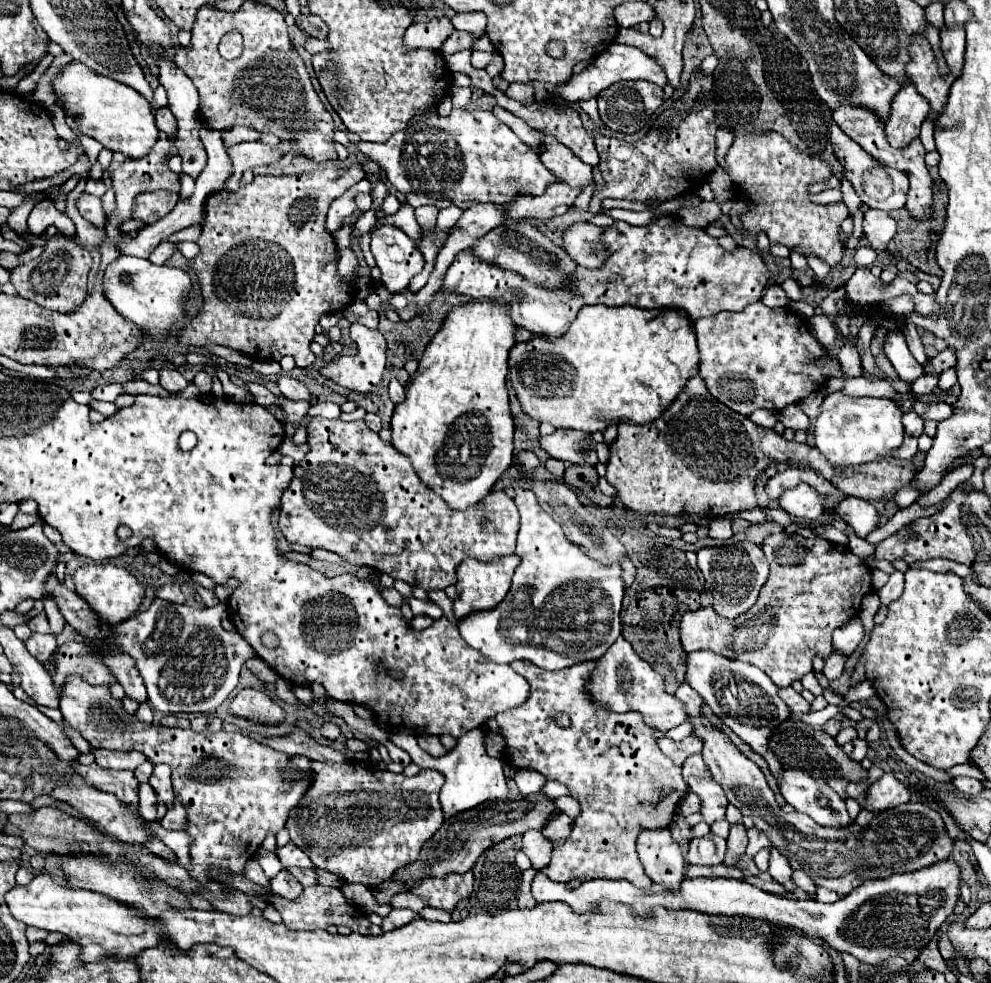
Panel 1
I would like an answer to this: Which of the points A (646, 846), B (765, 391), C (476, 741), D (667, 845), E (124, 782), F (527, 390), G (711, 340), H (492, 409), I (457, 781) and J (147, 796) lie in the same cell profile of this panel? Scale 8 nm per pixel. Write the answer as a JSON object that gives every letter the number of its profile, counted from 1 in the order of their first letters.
{"A":1,"B":2,"C":3,"D":1,"E":4,"F":5,"G":2,"H":6,"I":3,"J":7}

